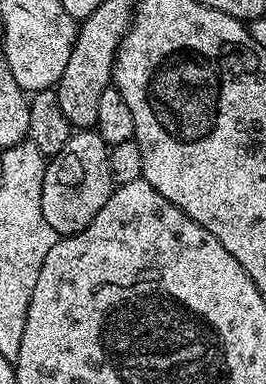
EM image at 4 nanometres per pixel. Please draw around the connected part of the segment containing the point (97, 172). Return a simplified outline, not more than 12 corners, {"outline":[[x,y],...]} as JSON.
{"outline":[[73,132],[45,164],[42,213],[81,233],[114,188],[108,146]]}

